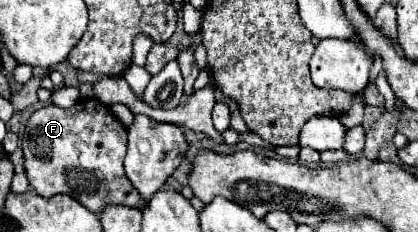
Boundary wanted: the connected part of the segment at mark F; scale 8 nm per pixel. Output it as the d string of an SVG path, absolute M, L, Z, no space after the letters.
M80 98L68 110L52 104L36 110L26 124L22 152L28 182L40 196L68 194L96 214L106 204L146 206L124 174L126 128L98 98Z

